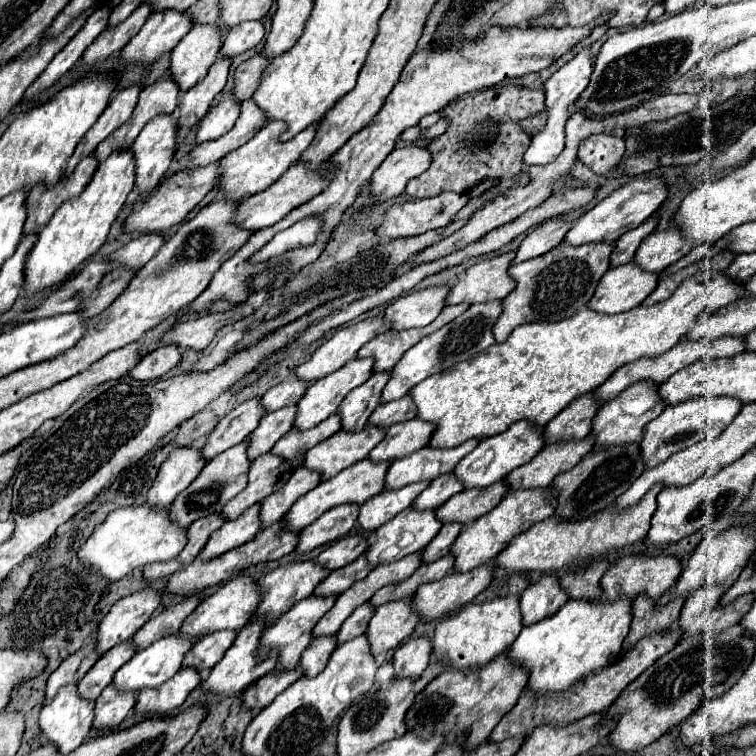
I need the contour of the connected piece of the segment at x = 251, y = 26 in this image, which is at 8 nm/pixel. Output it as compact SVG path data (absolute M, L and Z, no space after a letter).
M244 22L226 34L218 54L222 58L234 58L234 56L254 48L262 38L264 38L262 22Z

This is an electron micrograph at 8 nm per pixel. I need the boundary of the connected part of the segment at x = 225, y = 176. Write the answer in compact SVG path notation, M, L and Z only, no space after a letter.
M270 120L266 126L262 126L252 140L242 144L240 148L232 150L228 156L220 160L220 182L218 186L226 192L226 198L240 200L252 194L258 194L266 190L270 184L274 184L292 164L296 164L304 152L304 148L310 146L314 134L318 128L306 128L306 132L298 132L294 140L280 140L282 132L286 130L286 124L282 120Z

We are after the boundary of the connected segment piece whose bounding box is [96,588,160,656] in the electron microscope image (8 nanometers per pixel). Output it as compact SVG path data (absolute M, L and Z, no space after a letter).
M140 590L130 594L118 604L114 604L96 632L96 652L102 656L116 644L122 644L134 636L138 628L152 616L160 604L160 594L156 590Z

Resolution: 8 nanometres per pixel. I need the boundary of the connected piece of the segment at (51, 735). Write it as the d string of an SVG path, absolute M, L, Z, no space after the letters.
M76 684L64 686L52 704L44 706L40 712L40 730L50 744L56 746L60 754L70 754L76 750L86 734L90 732L94 716L94 702L82 700L78 696Z

